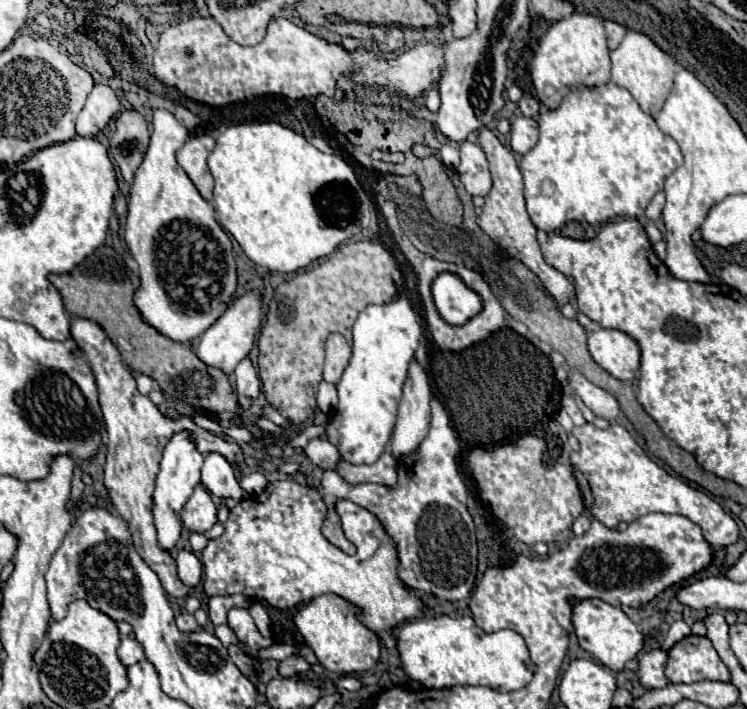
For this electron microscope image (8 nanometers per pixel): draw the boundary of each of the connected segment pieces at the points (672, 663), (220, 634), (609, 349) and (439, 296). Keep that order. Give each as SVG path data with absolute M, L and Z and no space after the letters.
M688 635L668 651L664 675L668 677L670 683L696 683L696 681L704 681L704 679L730 681L730 671L718 657L714 645L710 643L708 637L700 637L700 635Z
M218 625L218 627L216 627L216 637L218 637L226 647L228 647L228 645L238 643L238 639L236 639L234 631L232 631L228 625Z
M598 329L588 333L588 351L592 359L620 381L632 381L640 367L638 343L616 329Z
M440 273L432 283L434 303L447 323L459 326L480 313L482 301L454 273Z

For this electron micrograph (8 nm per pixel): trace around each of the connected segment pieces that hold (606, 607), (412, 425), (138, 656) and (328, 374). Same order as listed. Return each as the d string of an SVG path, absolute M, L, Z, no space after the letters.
M568 597L568 603L572 607L572 625L580 647L594 655L602 665L606 665L612 671L622 671L626 661L634 659L640 653L644 637L620 607L614 607L600 599L576 599L576 597Z
M412 361L390 443L390 453L394 455L394 459L412 455L428 435L431 399L432 392L424 367L418 361Z
M124 637L120 641L120 647L118 647L118 657L120 657L124 667L130 667L130 665L134 665L134 663L144 659L144 649L142 649L142 645L136 639Z
M332 333L326 341L326 365L324 365L324 381L338 383L352 355L352 345L340 335Z

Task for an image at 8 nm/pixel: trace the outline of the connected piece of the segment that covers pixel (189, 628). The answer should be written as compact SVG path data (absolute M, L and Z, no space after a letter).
M190 613L178 615L178 617L176 617L176 625L178 625L178 629L184 631L184 633L192 633L192 631L198 629L198 623L196 623L194 615L190 615Z

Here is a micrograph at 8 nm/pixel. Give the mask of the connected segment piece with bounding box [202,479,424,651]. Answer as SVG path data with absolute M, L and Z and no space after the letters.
M290 479L270 483L264 493L260 495L264 505L246 505L246 499L240 501L228 515L226 533L218 539L208 541L206 549L202 551L202 565L204 565L204 591L208 595L234 595L242 593L252 599L266 601L276 609L294 607L300 603L310 603L314 597L324 593L334 593L346 601L350 601L358 611L358 619L376 631L388 649L396 649L396 641L392 639L392 631L406 619L418 617L424 607L416 595L408 593L400 579L396 577L396 549L392 549L392 541L384 537L384 529L380 529L380 521L368 513L368 509L352 503L352 501L338 501L336 511L342 519L342 529L346 539L354 541L356 555L350 557L330 545L322 533L320 525L326 519L326 505L322 501L322 493L318 489L302 487Z

